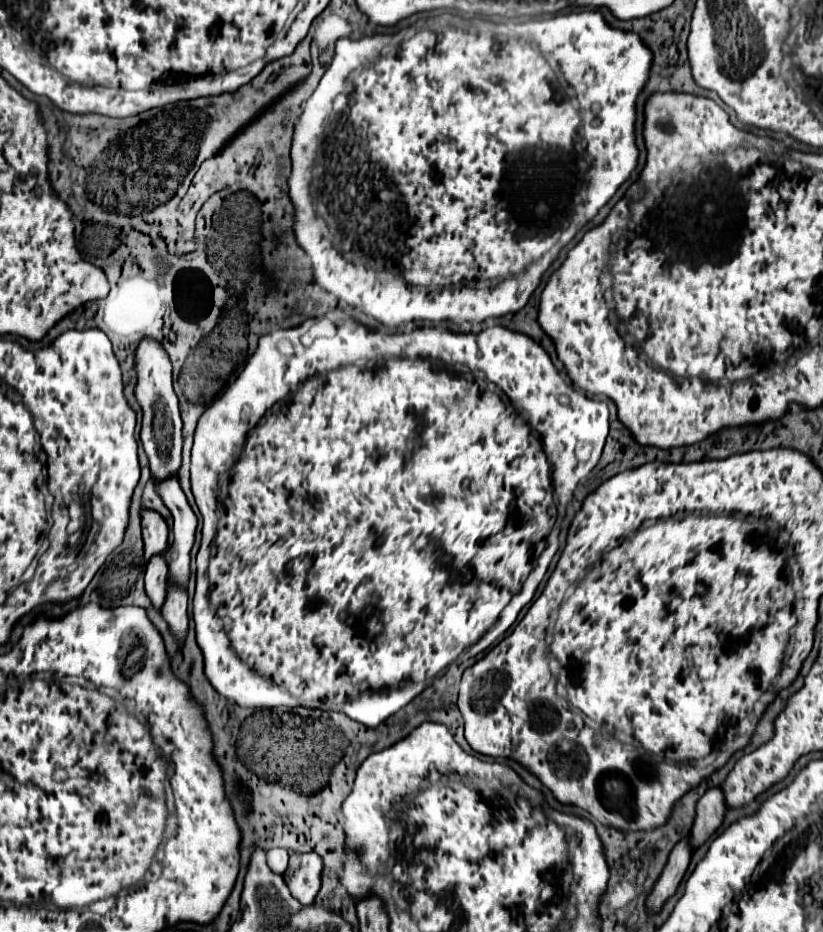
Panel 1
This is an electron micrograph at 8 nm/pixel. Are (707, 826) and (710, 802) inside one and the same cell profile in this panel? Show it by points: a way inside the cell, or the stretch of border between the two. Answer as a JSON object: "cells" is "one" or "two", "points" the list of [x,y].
{"cells":"one","points":[[707,814]]}

